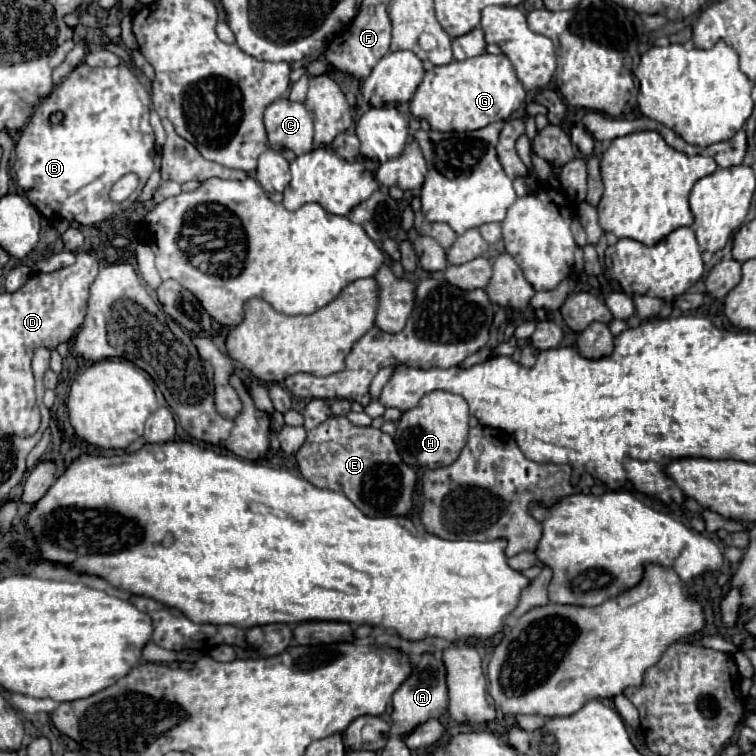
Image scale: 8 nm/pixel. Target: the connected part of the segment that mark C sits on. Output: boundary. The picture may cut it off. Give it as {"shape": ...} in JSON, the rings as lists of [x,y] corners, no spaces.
{"shape":[[[273,102],[265,110],[265,128],[273,150],[289,148],[297,156],[313,150],[313,118],[301,102]]]}

